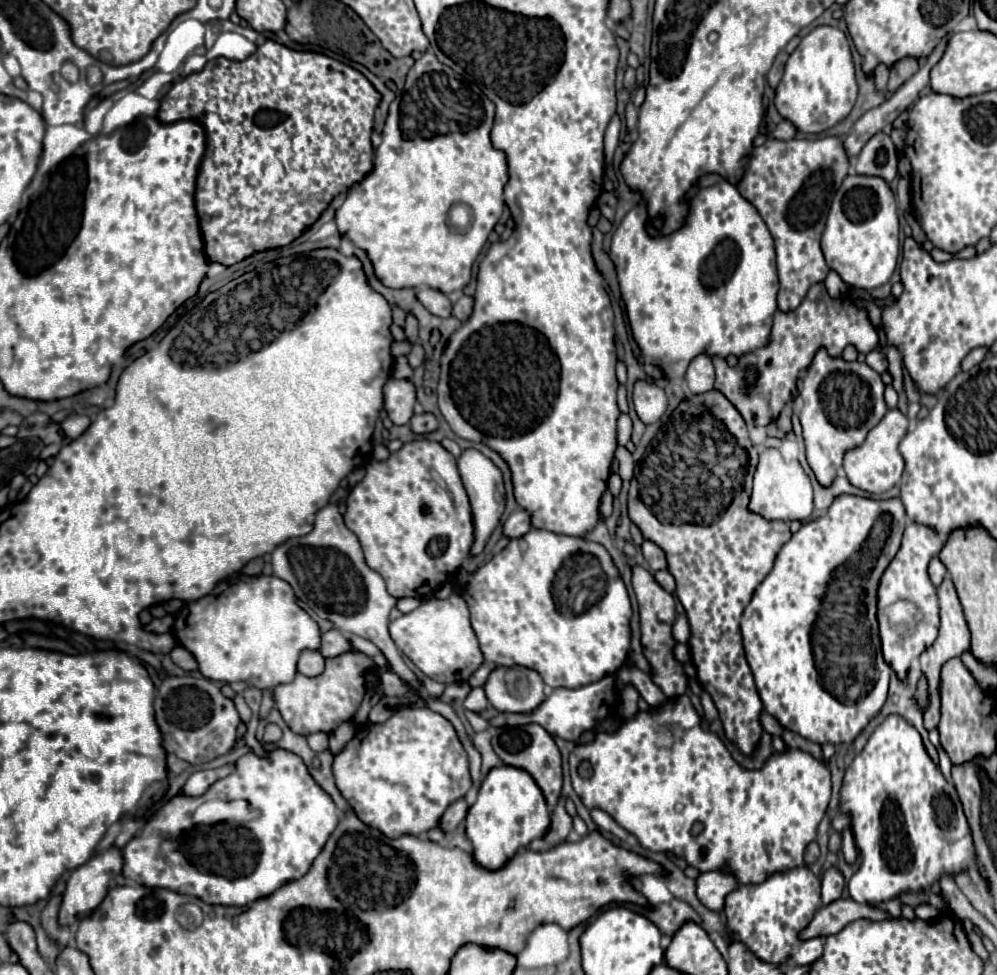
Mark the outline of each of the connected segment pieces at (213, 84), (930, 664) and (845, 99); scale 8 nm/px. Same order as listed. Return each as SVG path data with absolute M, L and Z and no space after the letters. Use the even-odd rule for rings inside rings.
M273 40L263 42L257 48L257 52L253 56L249 56L247 60L233 62L233 60L227 60L227 58L215 58L215 60L209 60L201 72L189 74L187 78L175 82L171 86L171 90L161 98L157 118L163 124L171 124L175 120L195 120L205 128L207 150L205 150L205 158L203 158L203 164L201 164L201 172L197 176L195 206L197 206L199 226L201 226L201 232L203 232L207 260L219 262L223 266L233 266L233 264L253 256L255 252L263 252L263 250L271 250L271 248L291 244L295 238L299 238L307 228L311 228L319 220L319 216L331 204L331 200L335 196L349 190L351 184L361 182L373 168L373 164L371 164L373 148L371 148L369 136L371 136L371 130L373 130L373 114L375 114L379 100L381 100L381 94L373 88L373 84L359 70L355 70L355 68L351 68L343 62L337 62L329 56L323 56L323 54L289 50L289 48L285 48L285 46L281 46Z
M947 574L943 584L937 588L937 596L939 596L939 606L941 606L941 626L939 626L939 636L935 640L935 644L931 648L927 648L923 654L921 654L921 670L925 674L925 678L928 680L929 685L929 700L927 700L927 709L923 712L923 724L925 728L931 732L941 716L941 703L939 696L939 672L941 672L941 666L955 658L955 656L961 656L963 652L969 652L971 650L971 632L967 630L967 622L965 622L965 614L963 614L963 606L959 602L959 596L955 592L955 586L953 586L953 580L951 576Z
M819 26L811 30L789 56L785 74L775 88L777 112L785 120L791 120L801 132L819 134L841 122L851 112L855 98L855 68L845 34L835 26Z

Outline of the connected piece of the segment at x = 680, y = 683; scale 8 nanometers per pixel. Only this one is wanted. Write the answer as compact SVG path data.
M633 566L631 584L639 602L639 624L641 624L641 644L643 654L647 656L653 668L653 682L665 692L667 698L681 696L687 688L687 676L683 674L683 666L673 658L675 640L671 638L671 626L675 620L675 600L669 592L665 592L659 582L655 580L653 572L645 570L643 566Z

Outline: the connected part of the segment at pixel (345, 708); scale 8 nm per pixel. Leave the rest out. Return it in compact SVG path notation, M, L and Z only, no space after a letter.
M347 652L337 658L325 660L325 672L317 678L307 678L303 674L297 674L291 684L277 686L273 690L275 706L279 708L281 716L285 718L287 726L297 734L311 734L311 732L331 732L341 722L353 718L357 712L363 696L365 696L365 682L363 672L367 668L377 668L369 656L361 652Z

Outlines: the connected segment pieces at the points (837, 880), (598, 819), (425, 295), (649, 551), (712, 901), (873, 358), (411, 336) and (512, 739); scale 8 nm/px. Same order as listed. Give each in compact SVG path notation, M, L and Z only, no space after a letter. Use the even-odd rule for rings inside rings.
M829 868L825 870L823 874L823 880L821 880L821 898L823 898L823 904L829 904L833 900L837 900L841 896L841 890L843 890L843 874L839 868Z
M593 808L590 811L590 814L593 821L597 824L597 826L599 826L599 828L607 832L611 832L614 836L621 840L628 838L629 833L624 828L619 826L606 812L598 808Z
M421 288L417 292L419 300L425 304L425 308L435 314L435 316L441 316L441 318L447 318L451 316L451 298L447 294L443 294L441 290L435 290L435 288Z
M645 540L641 544L641 550L643 550L643 556L645 556L645 560L647 560L647 564L653 572L667 568L667 558L665 558L663 550L657 544L653 544L651 540Z
M713 870L701 872L695 884L701 904L713 912L723 912L723 898L727 898L727 894L731 894L731 890L739 886L739 880L729 870Z
M871 350L869 354L867 354L867 360L865 360L875 372L879 372L879 374L883 374L885 370L887 370L887 360L885 360L885 354L881 352L881 350Z
M407 312L407 322L405 322L405 334L407 334L407 340L409 342L417 342L419 340L419 336L417 336L417 318L411 314L411 312Z
M539 724L503 726L503 728L493 730L491 744L493 744L495 754L503 760L503 764L529 772L533 776L533 780L537 782L537 786L541 788L547 806L555 808L559 794L561 794L561 786L563 786L563 774L561 774L561 754L557 750L551 734Z

